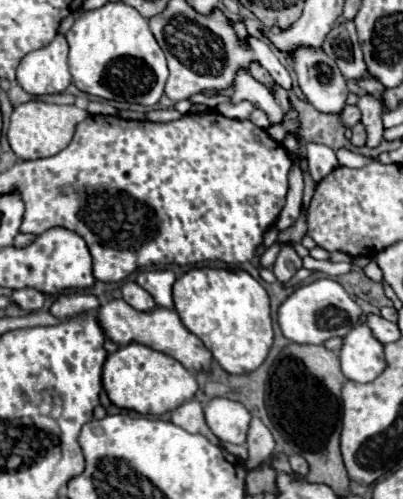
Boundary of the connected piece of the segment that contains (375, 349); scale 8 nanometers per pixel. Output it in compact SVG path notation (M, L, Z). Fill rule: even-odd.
M356 325L346 337L340 351L342 373L356 383L374 381L384 369L384 345L372 335L368 325Z

